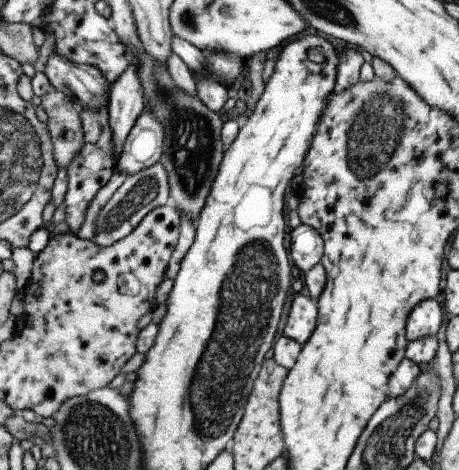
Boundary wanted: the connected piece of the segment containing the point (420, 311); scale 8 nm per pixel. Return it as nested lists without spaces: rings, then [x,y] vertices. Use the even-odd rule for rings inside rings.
[[[425,299],[417,303],[407,315],[405,324],[405,340],[414,341],[426,336],[434,336],[441,321],[442,305],[439,299]]]

